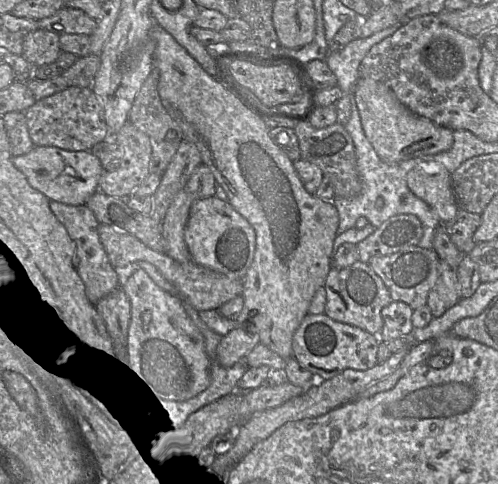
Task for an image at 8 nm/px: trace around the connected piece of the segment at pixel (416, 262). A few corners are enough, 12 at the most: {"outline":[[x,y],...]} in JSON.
{"outline":[[416,246],[367,264],[393,301],[427,304],[440,257]]}

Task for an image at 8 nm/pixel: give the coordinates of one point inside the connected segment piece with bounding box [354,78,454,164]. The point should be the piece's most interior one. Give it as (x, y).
(397, 134)

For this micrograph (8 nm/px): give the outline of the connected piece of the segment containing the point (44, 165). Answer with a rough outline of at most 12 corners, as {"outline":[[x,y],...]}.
{"outline":[[34,146],[12,163],[49,200],[85,205],[103,174],[91,151]]}

